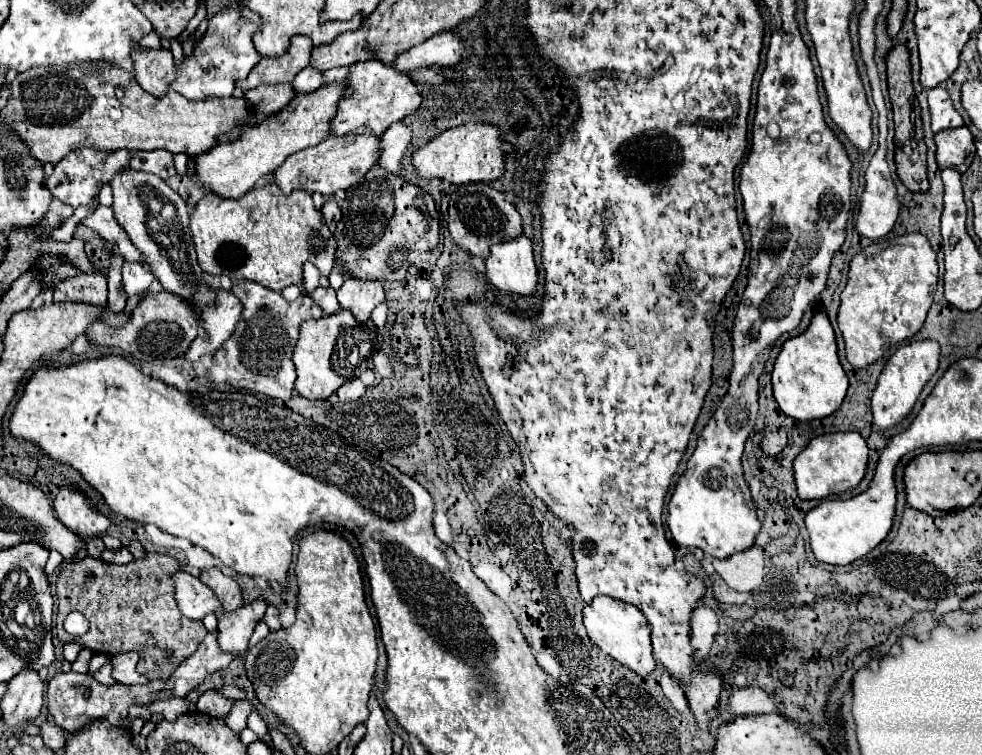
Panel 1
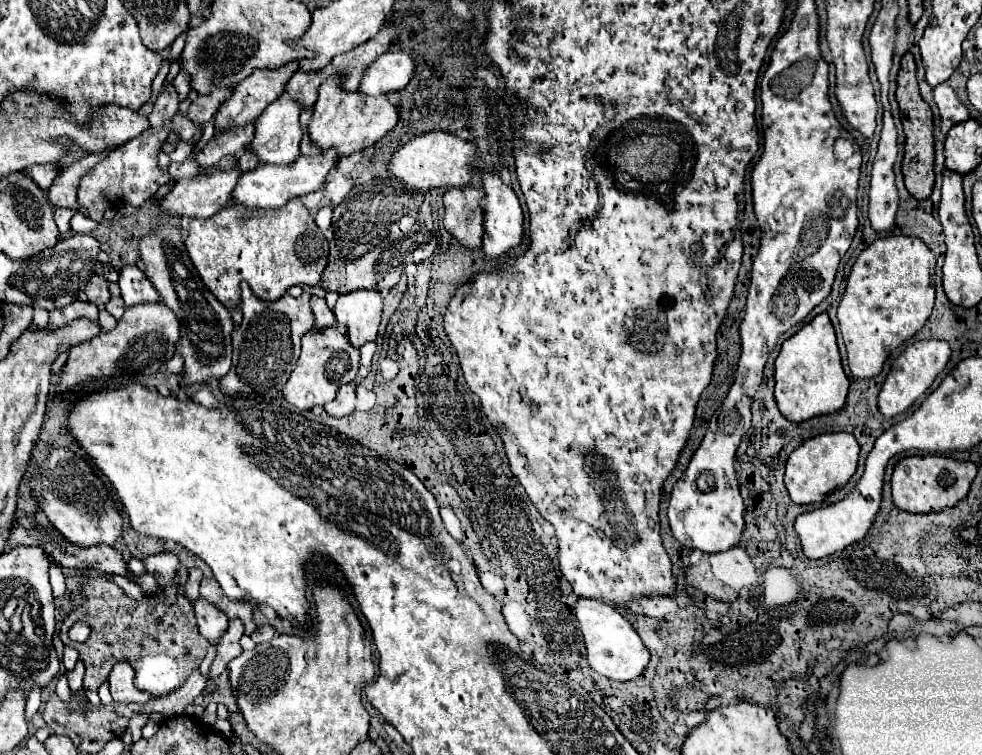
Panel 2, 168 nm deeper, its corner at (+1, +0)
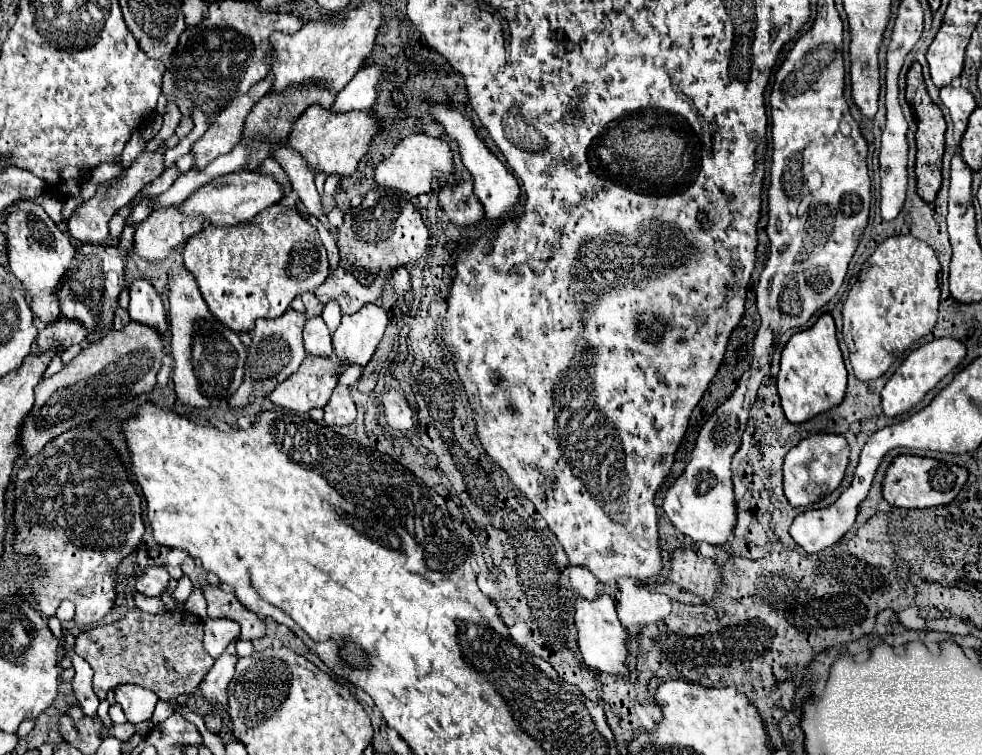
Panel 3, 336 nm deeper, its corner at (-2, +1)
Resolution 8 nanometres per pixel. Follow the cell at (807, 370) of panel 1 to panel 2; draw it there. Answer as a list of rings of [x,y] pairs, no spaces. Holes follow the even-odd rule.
[[[826,312],[818,314],[782,344],[782,350],[774,362],[774,380],[778,408],[790,422],[804,422],[814,416],[832,414],[844,406],[850,382],[840,364],[836,334]]]

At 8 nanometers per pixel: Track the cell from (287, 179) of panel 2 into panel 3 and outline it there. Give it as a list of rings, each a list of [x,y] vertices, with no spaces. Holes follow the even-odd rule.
[[[243,169],[231,175],[213,179],[211,183],[203,185],[199,191],[193,191],[181,203],[181,213],[209,219],[215,225],[237,225],[237,223],[251,221],[255,215],[259,215],[269,205],[279,203],[283,197],[285,197],[285,187],[273,175],[263,175],[259,171]]]

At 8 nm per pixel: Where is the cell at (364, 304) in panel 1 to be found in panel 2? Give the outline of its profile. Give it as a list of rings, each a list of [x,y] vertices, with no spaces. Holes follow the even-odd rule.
[[[360,290],[342,294],[334,308],[338,324],[346,326],[348,342],[354,348],[362,348],[366,342],[374,342],[382,318],[382,296],[374,290]]]

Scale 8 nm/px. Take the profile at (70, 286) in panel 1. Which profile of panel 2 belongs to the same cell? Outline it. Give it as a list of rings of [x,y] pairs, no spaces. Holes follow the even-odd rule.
[[[72,302],[68,304],[66,308],[62,308],[62,316],[56,318],[56,316],[50,316],[50,322],[48,322],[48,330],[52,328],[64,328],[68,322],[76,320],[76,318],[88,318],[92,322],[98,322],[98,308],[96,304],[90,304],[90,302]]]

